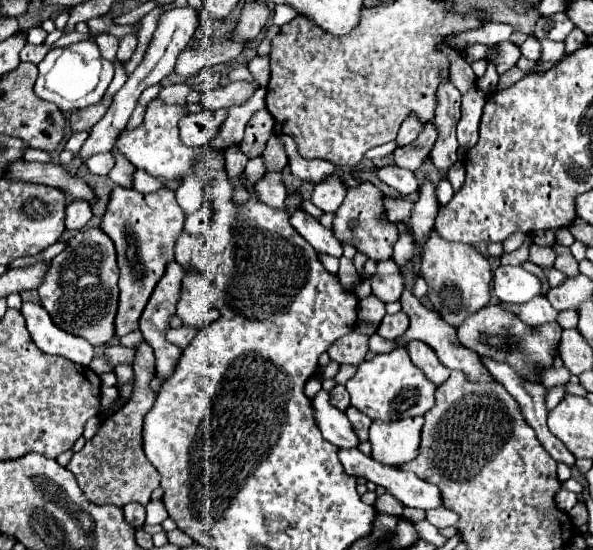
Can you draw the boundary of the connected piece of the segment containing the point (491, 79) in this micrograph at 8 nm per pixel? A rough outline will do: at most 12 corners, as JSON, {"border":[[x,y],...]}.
{"border":[[488,61],[488,71],[478,79],[478,87],[492,93],[498,85],[496,67]]}

